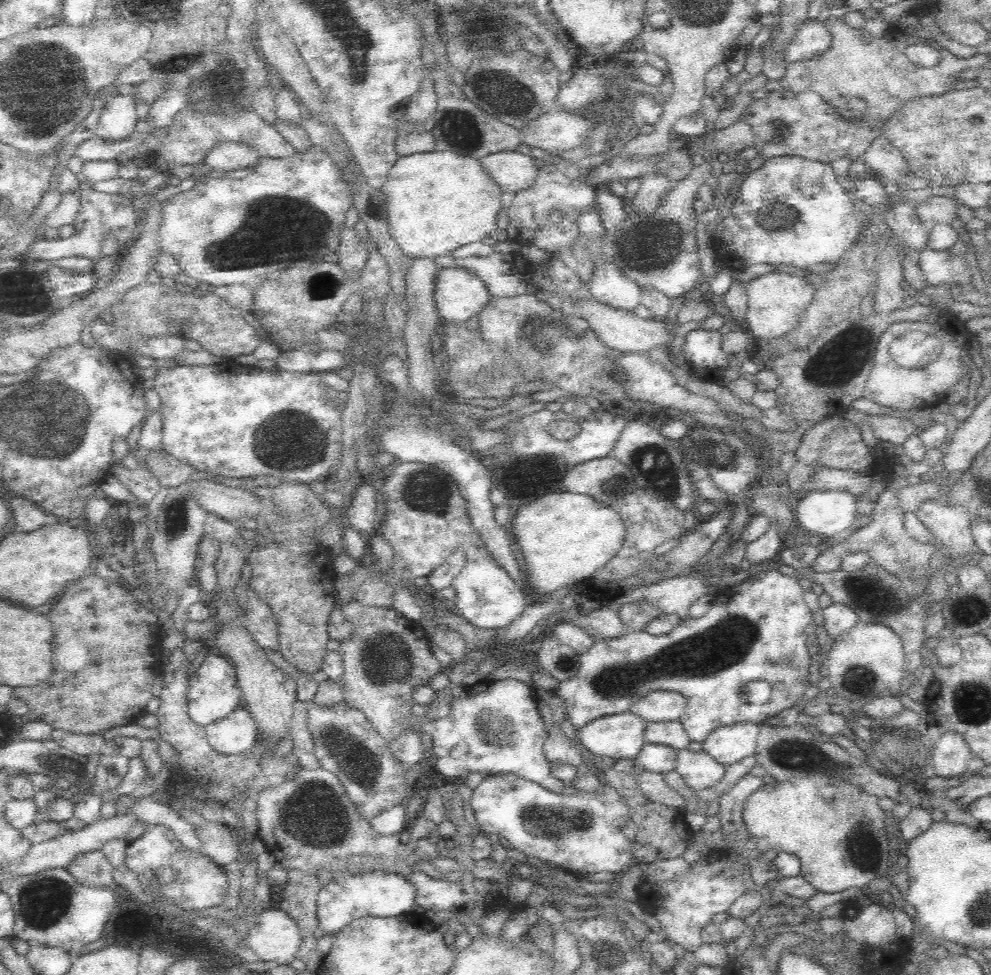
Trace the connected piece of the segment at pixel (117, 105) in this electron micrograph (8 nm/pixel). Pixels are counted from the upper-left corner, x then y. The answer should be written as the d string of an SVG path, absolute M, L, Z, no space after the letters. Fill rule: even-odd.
M130 90L108 96L102 104L102 114L95 131L97 137L112 142L129 138L140 120L135 111L138 101L135 92Z

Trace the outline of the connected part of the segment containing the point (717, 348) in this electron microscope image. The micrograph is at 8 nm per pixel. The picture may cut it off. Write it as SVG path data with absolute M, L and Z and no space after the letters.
M695 329L688 332L681 350L681 356L692 372L702 380L718 383L724 370L732 367L729 355L722 349L722 336L713 329Z

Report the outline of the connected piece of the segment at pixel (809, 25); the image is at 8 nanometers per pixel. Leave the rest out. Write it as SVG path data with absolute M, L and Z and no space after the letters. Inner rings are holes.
M817 19L804 22L786 48L786 61L811 60L831 46L831 34L825 24Z

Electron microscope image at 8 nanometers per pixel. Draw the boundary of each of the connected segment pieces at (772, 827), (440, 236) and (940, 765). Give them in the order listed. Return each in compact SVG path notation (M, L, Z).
M814 774L806 776L806 778L792 778L788 782L774 782L771 784L763 783L756 792L752 792L744 803L744 810L742 818L744 825L748 832L756 839L764 839L768 841L770 850L775 850L776 854L779 852L789 852L795 854L801 862L801 876L804 877L818 892L842 892L848 888L870 889L870 882L876 877L885 876L888 872L888 867L891 866L889 860L889 853L892 849L890 841L888 840L888 821L886 813L878 803L878 797L868 794L863 788L860 788L853 782L842 782L836 780L836 776L828 776L827 774Z
M432 151L401 156L382 184L388 208L388 232L400 252L410 258L450 255L460 246L484 241L496 230L502 189L486 173L480 159L457 152Z
M954 731L944 733L932 748L929 765L936 775L954 778L967 772L967 765L973 755L962 735Z

